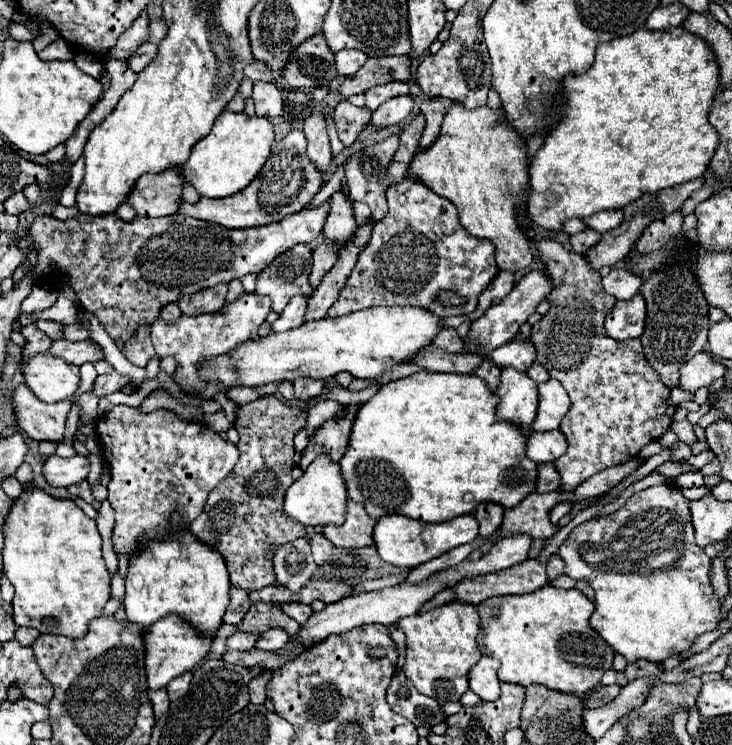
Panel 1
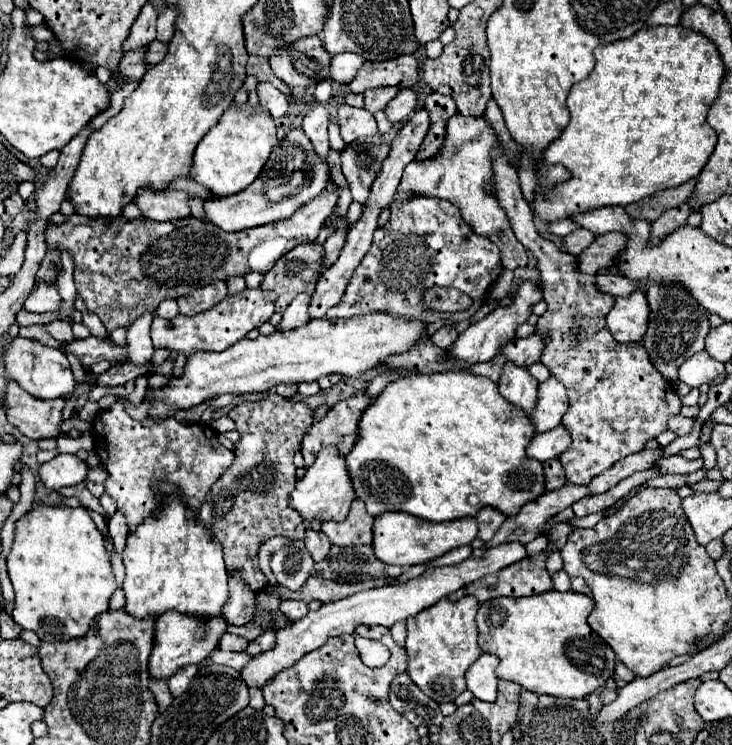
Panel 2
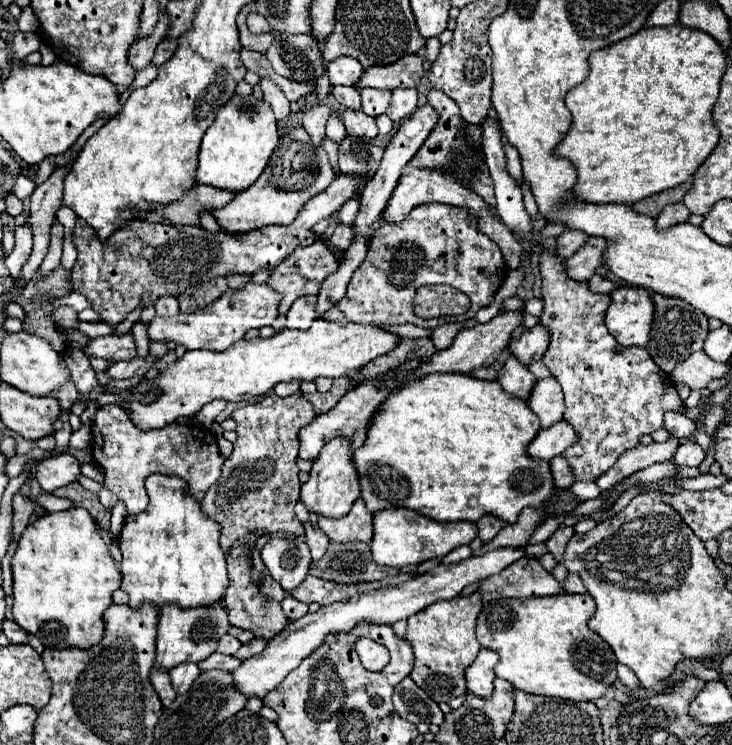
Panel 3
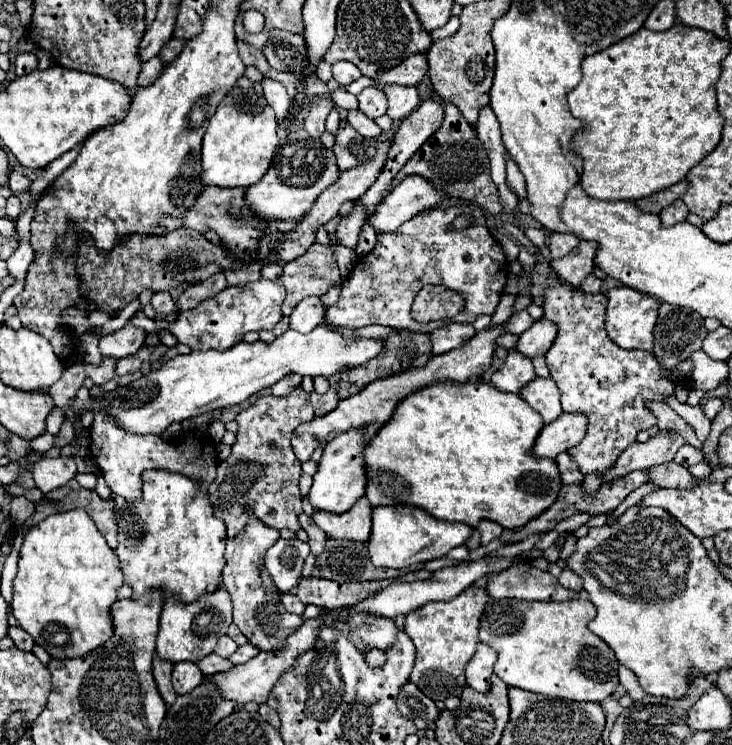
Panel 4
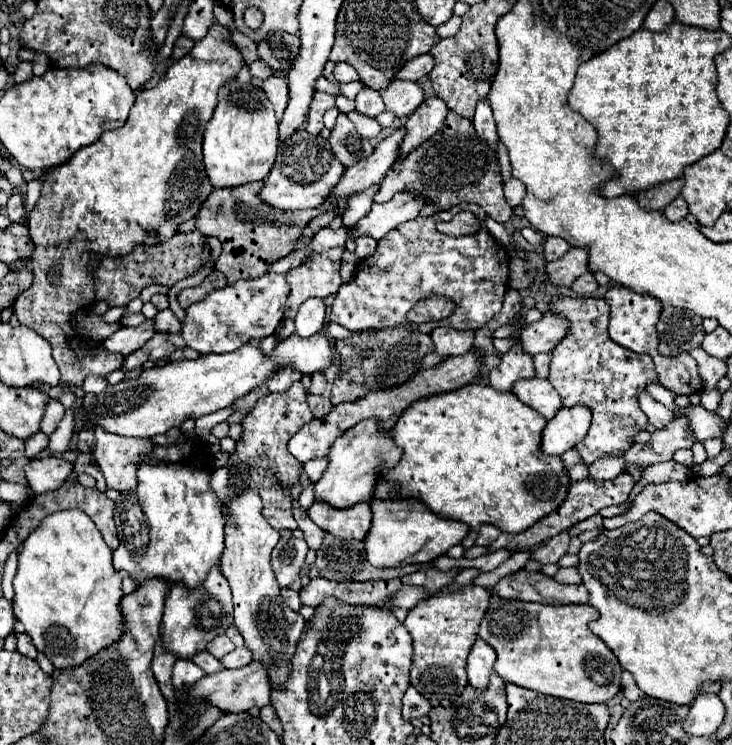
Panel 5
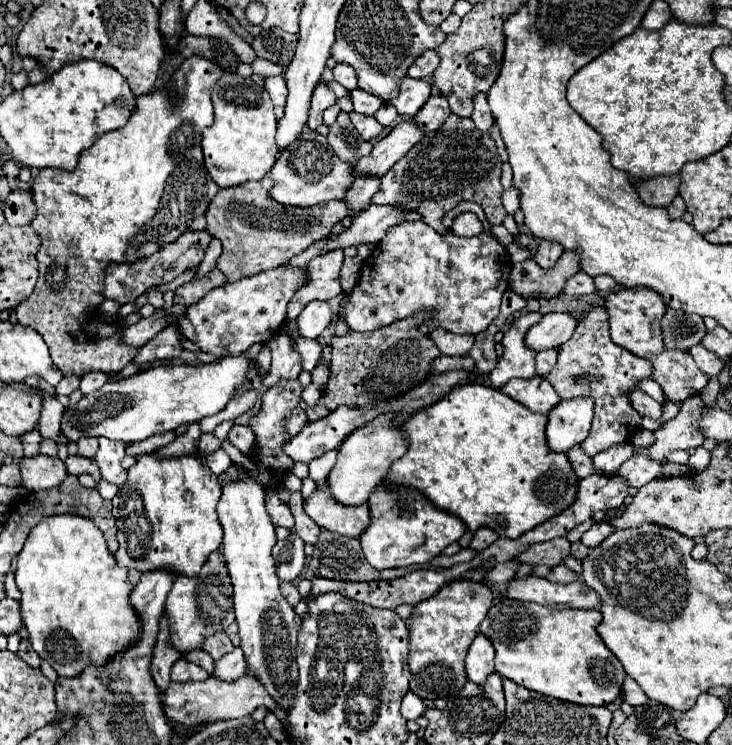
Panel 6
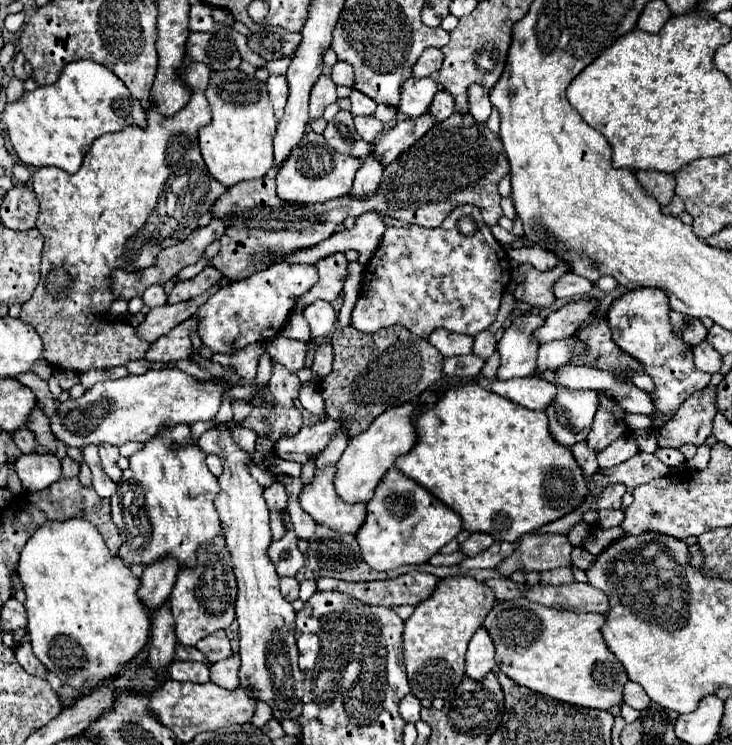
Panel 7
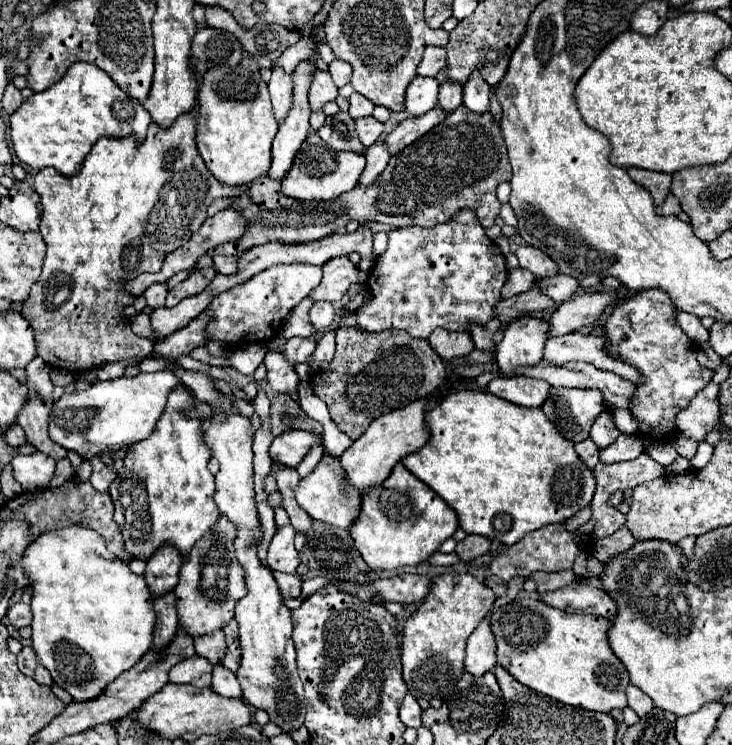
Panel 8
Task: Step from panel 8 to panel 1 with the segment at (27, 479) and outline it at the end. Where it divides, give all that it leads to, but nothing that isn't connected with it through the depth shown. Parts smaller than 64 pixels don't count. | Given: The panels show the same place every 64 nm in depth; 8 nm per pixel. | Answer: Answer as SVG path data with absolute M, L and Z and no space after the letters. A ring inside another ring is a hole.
M54 454L44 462L42 468L42 474L50 486L64 486L64 488L86 480L88 472L90 472L88 458L78 454L72 458L60 458Z

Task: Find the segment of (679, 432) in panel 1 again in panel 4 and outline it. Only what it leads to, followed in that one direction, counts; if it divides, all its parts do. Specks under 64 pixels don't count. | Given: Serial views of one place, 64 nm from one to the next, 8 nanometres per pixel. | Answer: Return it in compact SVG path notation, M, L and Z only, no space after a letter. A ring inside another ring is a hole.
M648 402L646 406L656 416L660 430L678 430L688 440L688 444L692 444L696 450L702 450L702 442L696 438L694 430L672 408L668 408L664 402Z

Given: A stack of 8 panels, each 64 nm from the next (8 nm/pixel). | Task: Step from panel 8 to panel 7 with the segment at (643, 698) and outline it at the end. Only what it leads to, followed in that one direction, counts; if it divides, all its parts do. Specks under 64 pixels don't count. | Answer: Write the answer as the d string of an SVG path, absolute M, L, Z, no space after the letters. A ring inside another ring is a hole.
M626 682L624 702L636 710L646 710L652 704L652 700L642 692L642 688L636 682Z

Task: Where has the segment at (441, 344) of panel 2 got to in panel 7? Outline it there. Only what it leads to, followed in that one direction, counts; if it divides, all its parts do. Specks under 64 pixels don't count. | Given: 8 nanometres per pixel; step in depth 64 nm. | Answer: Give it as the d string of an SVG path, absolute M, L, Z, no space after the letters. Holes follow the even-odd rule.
M438 328L436 332L432 332L428 340L430 340L430 344L444 358L452 358L452 356L458 356L458 354L470 354L472 352L472 344L474 344L474 338L472 336L448 332L444 328Z

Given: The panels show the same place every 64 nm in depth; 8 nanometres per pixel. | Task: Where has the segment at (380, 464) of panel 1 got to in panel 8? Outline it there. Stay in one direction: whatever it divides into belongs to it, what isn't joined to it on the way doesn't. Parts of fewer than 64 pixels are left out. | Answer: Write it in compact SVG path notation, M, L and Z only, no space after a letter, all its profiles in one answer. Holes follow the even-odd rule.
M460 390L448 394L426 414L426 426L430 440L418 452L408 454L402 464L452 506L466 534L486 536L510 546L532 530L568 520L592 502L596 490L592 470L576 454L574 442L558 432L542 408L524 408L490 392Z

